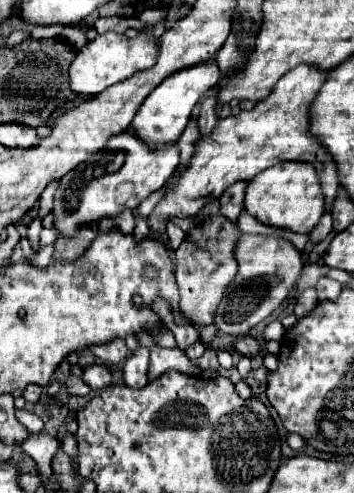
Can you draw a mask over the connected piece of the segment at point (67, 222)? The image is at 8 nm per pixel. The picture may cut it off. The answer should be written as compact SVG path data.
M132 130L112 136L104 150L92 154L86 162L82 162L82 166L76 166L74 170L70 170L70 174L66 174L62 178L56 198L54 198L54 216L56 216L54 226L56 226L56 230L62 236L74 236L74 232L80 224L92 224L92 222L98 222L106 216L114 218L124 208L136 208L146 196L150 196L154 190L160 190L168 182L168 178L172 176L172 172L178 166L178 156L180 156L180 150L178 150L176 142L164 144L160 150L150 150L146 146L146 142L142 142Z

